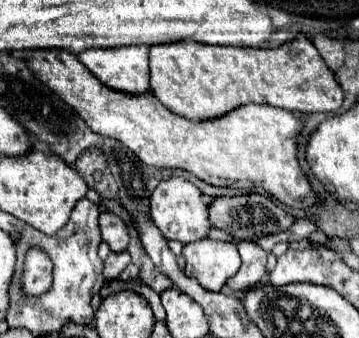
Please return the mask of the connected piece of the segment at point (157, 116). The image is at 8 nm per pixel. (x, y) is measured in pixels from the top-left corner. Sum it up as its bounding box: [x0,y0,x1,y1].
[28,49,316,209]

